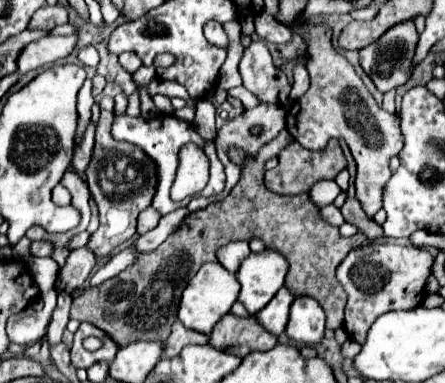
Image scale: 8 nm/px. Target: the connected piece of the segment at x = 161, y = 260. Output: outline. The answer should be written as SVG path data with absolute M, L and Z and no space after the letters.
M282 129L280 135L266 143L256 159L244 159L240 151L230 151L230 157L236 159L238 163L242 163L242 177L236 183L236 187L230 191L230 195L214 205L208 205L206 209L198 211L198 213L190 213L186 217L186 221L182 221L182 225L154 251L144 253L138 257L138 261L134 265L130 265L128 269L124 269L120 275L104 281L98 287L86 287L82 289L82 293L78 297L74 297L72 307L70 307L70 319L78 319L78 321L86 321L96 325L98 329L102 329L104 333L108 333L108 337L118 345L130 345L136 341L166 341L166 337L170 335L170 327L176 321L176 311L178 311L178 303L182 297L184 287L188 285L188 281L198 273L198 269L208 263L208 261L216 261L216 251L232 241L238 239L262 239L264 245L268 249L276 249L280 255L284 255L286 259L294 259L294 267L288 267L288 275L284 281L284 287L290 289L294 295L310 295L314 297L324 309L326 309L326 327L328 329L338 329L344 323L344 307L346 307L346 293L342 289L342 285L336 279L336 267L340 265L340 261L356 247L360 247L364 243L364 235L354 235L350 239L340 237L338 229L324 223L318 215L318 207L308 199L306 193L302 195L276 195L272 191L268 191L264 187L264 161L270 157L276 157L290 141L294 141L294 137Z

